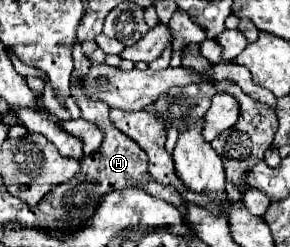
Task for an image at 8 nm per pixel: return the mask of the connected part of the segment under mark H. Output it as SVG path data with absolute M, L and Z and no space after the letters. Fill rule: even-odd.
M74 42L74 76L70 80L72 84L72 98L76 100L76 104L82 110L82 118L88 120L90 124L96 124L102 132L104 132L104 142L100 146L98 152L94 152L92 158L84 158L80 164L80 174L76 174L72 180L58 184L58 188L54 192L58 192L58 198L54 198L54 212L74 212L74 218L92 218L94 212L98 210L98 204L102 202L102 198L112 192L112 190L124 190L124 188L146 188L148 194L162 198L166 202L170 202L172 206L182 206L182 194L170 186L170 184L158 184L148 172L146 172L146 152L142 152L142 148L138 148L138 144L134 144L126 134L118 132L118 128L114 128L114 124L110 124L108 112L110 108L106 108L106 104L96 102L96 100L88 100L82 92L80 92L80 80L86 74L86 68L90 66L88 58L84 56L80 42Z

